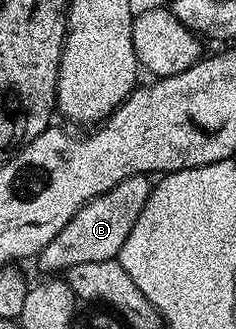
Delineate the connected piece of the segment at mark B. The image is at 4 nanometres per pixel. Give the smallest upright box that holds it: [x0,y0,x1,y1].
[37,175,152,274]

